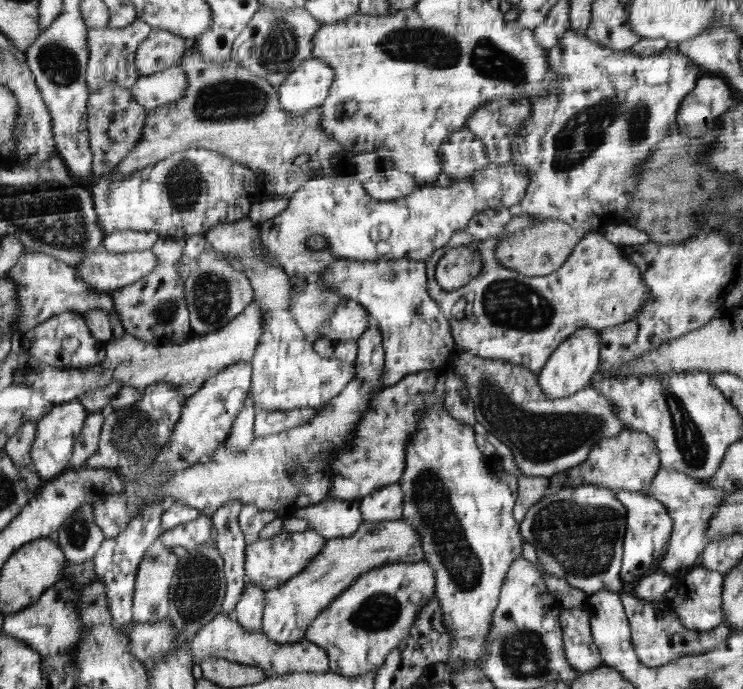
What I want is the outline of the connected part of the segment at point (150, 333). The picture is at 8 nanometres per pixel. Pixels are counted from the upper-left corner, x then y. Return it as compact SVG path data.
M172 258L158 260L157 268L141 278L138 286L129 285L113 292L114 309L123 322L126 334L154 346L186 344L196 333L190 322L189 306L186 304L185 279L179 277Z

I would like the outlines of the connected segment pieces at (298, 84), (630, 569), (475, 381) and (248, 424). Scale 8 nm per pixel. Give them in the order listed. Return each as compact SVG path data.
M310 57L277 87L282 108L291 115L323 105L335 80L335 70L320 59Z
M616 490L617 498L627 508L628 521L625 530L624 556L620 577L630 587L641 580L642 576L652 570L652 566L663 557L669 546L669 538L673 534L672 512L662 502L646 494L630 492L629 490Z
M457 345L451 360L475 402L477 422L510 447L519 471L528 476L550 477L578 466L598 442L628 430L617 417L615 402L589 385L573 396L549 400L536 374L522 366L480 358Z
M249 394L224 443L231 451L244 452L252 444L252 440L255 438L253 431L255 411L254 399Z

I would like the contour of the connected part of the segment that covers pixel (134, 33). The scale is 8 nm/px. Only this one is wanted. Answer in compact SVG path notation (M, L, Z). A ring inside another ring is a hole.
M138 18L132 24L121 29L90 28L88 34L90 53L88 69L85 74L89 90L98 90L107 83L117 82L121 83L126 89L130 89L139 77L134 64L136 49L152 30L147 22Z

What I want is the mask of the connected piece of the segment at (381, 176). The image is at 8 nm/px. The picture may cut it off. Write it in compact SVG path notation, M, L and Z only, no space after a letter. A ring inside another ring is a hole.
M388 164L378 170L376 176L366 180L364 184L365 190L369 192L370 197L378 201L392 201L396 200L396 198L404 198L404 196L409 196L419 187L411 174L395 169Z

